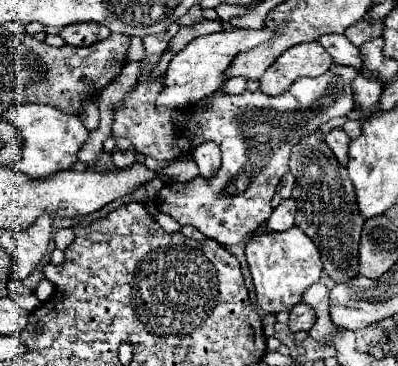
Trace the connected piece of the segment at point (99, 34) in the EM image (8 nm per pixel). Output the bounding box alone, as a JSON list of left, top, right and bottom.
[61,22,111,46]

